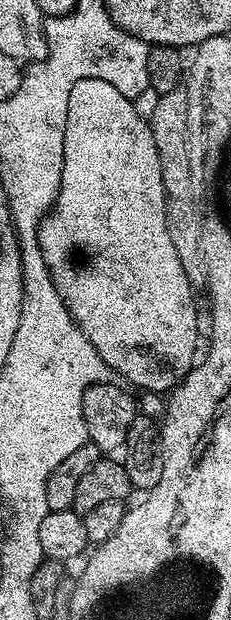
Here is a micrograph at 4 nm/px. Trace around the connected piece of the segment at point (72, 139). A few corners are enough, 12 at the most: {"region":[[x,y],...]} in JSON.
{"region":[[68,94],[40,250],[115,377],[177,389],[195,289],[148,120]]}

